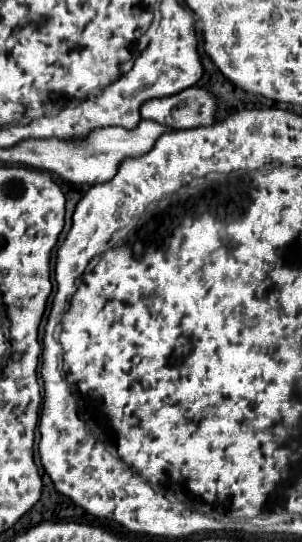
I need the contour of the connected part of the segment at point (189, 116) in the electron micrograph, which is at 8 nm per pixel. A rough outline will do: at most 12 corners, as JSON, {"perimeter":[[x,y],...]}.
{"perimeter":[[200,87],[148,99],[140,115],[170,129],[214,121],[216,99]]}

